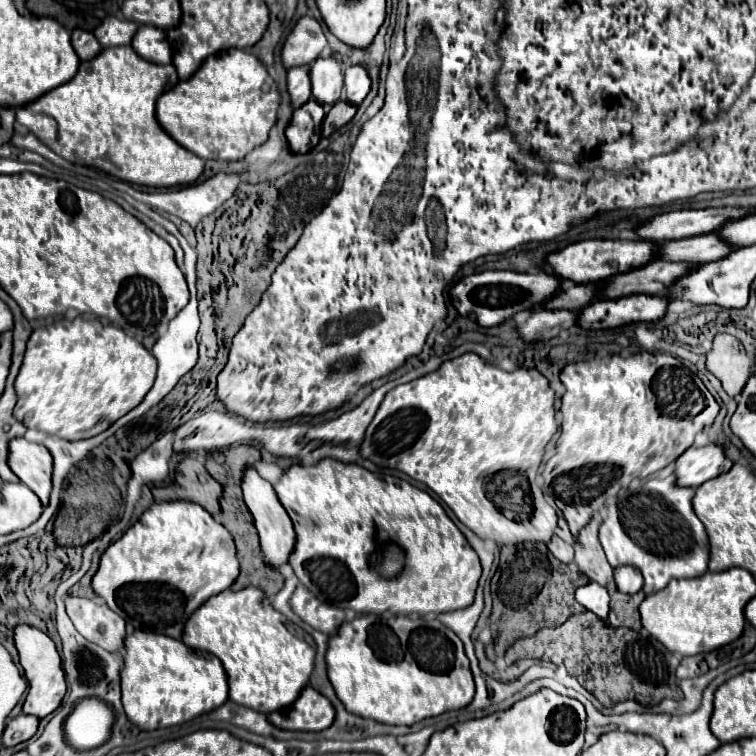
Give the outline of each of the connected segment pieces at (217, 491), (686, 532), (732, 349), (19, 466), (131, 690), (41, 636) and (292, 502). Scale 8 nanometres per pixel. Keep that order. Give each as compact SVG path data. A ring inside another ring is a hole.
M187 457L177 465L175 471L175 483L169 487L157 489L161 499L185 499L195 501L213 515L221 513L219 499L223 493L221 483L217 483L205 465L199 459Z
M669 475L667 479L645 479L633 483L627 491L621 491L613 501L609 501L609 517L603 521L599 529L599 539L605 549L605 555L611 563L611 567L629 565L643 573L645 585L643 593L651 595L667 587L671 579L683 579L683 577L701 577L707 573L709 563L709 539L705 525L699 521L699 517L693 511L693 495L695 489L681 489L675 483L675 475Z
M717 335L713 351L707 355L707 369L723 383L727 395L735 397L753 373L753 359L733 335Z
M17 437L9 443L9 467L31 491L35 491L43 505L49 503L53 457L45 445L31 443Z
M135 631L125 639L121 691L127 717L143 731L191 721L229 699L225 669L213 653L191 649L183 641L147 631Z
M31 625L15 627L15 647L19 651L19 663L25 669L25 677L29 681L29 691L27 691L27 697L23 703L23 713L43 719L61 705L61 701L67 693L65 671L61 667L59 651L47 633L43 633L37 627L31 627Z
M323 459L317 465L293 465L275 483L275 493L289 513L297 543L291 553L289 565L293 567L299 581L323 603L335 607L347 607L357 613L447 613L465 609L473 603L475 591L481 577L481 563L475 549L467 543L465 535L449 519L445 509L425 491L413 487L407 481L397 481L393 477L377 477L375 473L335 459ZM397 539L403 547L405 567L393 577L385 579L377 575L371 567L371 557L379 553L383 541Z

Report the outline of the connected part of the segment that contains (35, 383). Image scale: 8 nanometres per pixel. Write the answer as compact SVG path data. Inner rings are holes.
M83 317L59 319L55 325L33 331L27 343L25 359L15 379L15 417L25 427L43 431L47 435L57 435L67 441L89 439L107 431L119 417L137 407L149 393L155 375L157 359L153 353L149 353L135 337L129 337L123 329L105 325L101 321L87 321Z

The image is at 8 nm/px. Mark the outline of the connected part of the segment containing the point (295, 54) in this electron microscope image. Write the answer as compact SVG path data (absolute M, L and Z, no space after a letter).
M301 17L293 31L287 35L285 45L281 49L283 65L297 67L297 65L311 65L321 51L327 47L325 33L315 17Z

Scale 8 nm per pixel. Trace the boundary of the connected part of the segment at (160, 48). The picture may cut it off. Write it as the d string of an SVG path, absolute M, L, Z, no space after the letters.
M139 27L139 35L135 35L135 43L131 47L145 59L157 65L167 65L173 61L173 49L167 39L167 31L157 27Z

